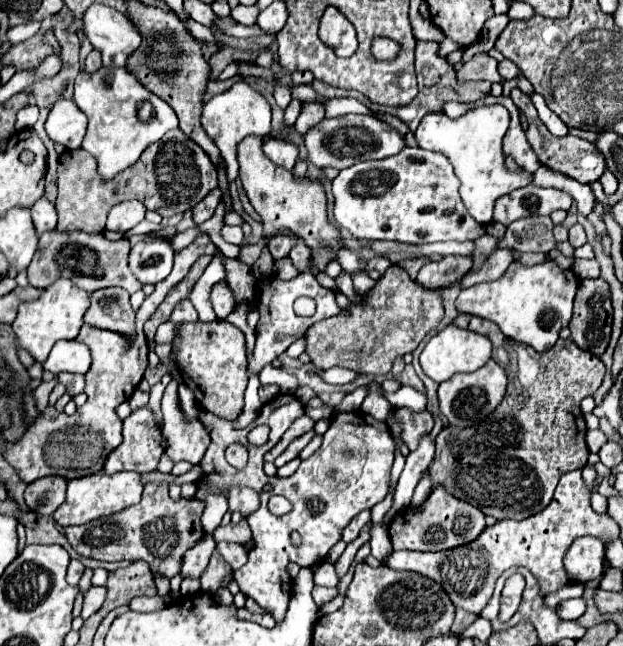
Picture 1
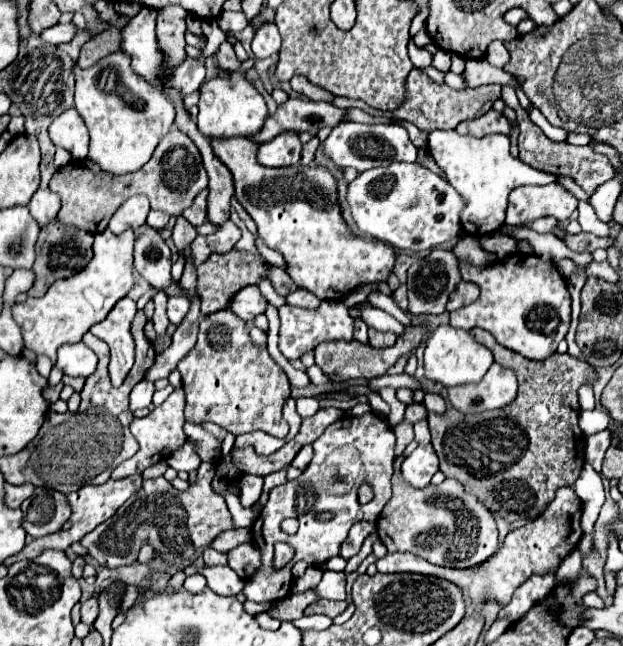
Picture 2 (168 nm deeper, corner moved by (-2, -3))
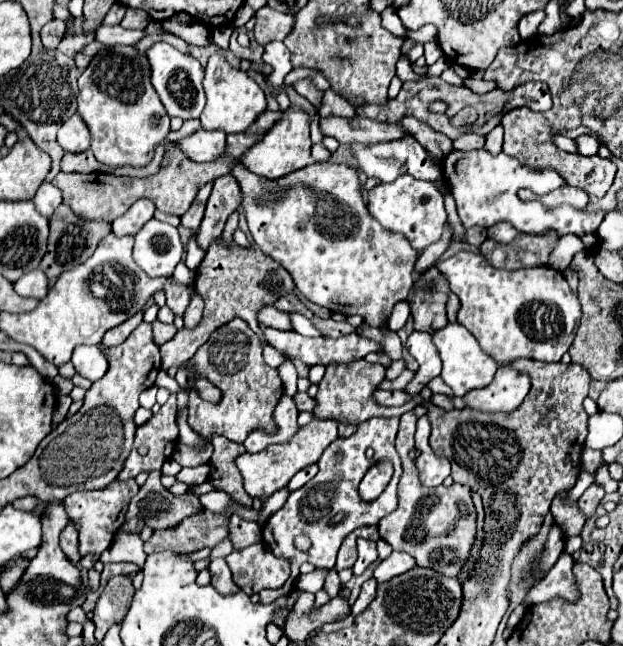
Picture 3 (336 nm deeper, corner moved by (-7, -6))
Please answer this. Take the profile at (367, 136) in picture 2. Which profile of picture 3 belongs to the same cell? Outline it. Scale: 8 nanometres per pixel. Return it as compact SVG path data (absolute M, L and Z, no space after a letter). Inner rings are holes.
M407 136L407 138L401 138L401 140L393 140L393 142L383 142L383 144L371 144L371 146L353 144L353 152L355 152L355 158L357 158L361 170L367 176L379 178L381 182L393 182L395 178L399 178L403 174L411 174L411 176L427 180L427 182L437 182L437 180L443 178L439 164L435 164L429 158L425 148L413 136Z

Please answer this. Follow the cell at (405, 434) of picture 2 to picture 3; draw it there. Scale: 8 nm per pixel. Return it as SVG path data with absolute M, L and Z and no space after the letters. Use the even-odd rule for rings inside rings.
M413 412L401 416L401 426L397 434L397 452L403 462L403 474L397 490L399 506L393 514L385 516L379 522L379 534L387 544L391 544L393 550L411 554L417 566L433 568L445 576L457 576L469 556L475 536L475 508L471 502L471 490L463 484L451 484L449 488L427 488L419 482L415 462L409 458L409 452L415 446L415 422L417 416Z

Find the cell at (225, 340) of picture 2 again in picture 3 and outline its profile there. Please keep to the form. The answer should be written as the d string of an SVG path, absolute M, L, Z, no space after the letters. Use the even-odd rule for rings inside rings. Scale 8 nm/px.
M233 318L229 324L217 328L211 338L197 350L197 354L189 362L201 376L213 382L221 392L223 400L217 404L201 400L197 394L189 394L189 426L207 440L203 448L197 446L177 446L173 452L173 460L181 466L201 466L211 458L211 438L213 434L225 436L231 442L241 444L249 432L263 428L267 432L275 432L273 426L273 410L283 394L283 384L279 380L279 372L263 362L263 348L257 334L245 324L241 318Z

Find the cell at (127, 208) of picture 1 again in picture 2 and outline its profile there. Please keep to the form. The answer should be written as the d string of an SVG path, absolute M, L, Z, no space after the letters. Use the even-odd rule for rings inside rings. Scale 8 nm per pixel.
M136 195L136 197L128 199L122 207L118 207L118 211L110 219L108 229L116 235L126 229L138 229L140 225L146 223L148 211L150 211L148 199L144 195Z

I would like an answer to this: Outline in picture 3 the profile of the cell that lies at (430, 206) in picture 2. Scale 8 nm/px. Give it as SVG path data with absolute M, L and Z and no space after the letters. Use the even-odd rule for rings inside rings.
M409 174L399 176L391 184L379 184L369 192L369 212L381 222L381 226L405 234L405 238L411 242L411 246L419 252L423 252L429 244L437 242L441 238L443 226L447 222L447 212L443 206L443 194L437 190L435 184L429 184L425 180L417 180Z

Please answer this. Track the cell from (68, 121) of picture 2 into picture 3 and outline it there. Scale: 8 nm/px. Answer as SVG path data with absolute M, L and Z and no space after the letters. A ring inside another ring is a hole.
M73 114L57 132L57 142L65 152L85 152L91 144L91 134L81 116Z

